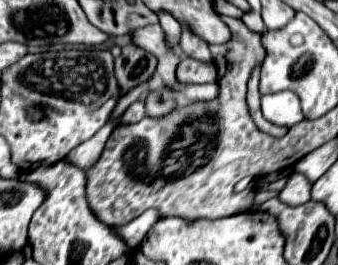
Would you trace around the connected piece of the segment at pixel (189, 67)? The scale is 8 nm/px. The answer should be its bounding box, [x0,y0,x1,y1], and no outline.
[177,59,217,83]

